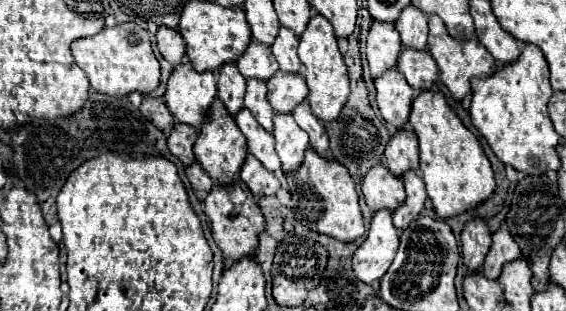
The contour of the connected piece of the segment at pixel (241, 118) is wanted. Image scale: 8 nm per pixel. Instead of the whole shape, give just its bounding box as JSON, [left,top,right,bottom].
[235,109,279,171]

